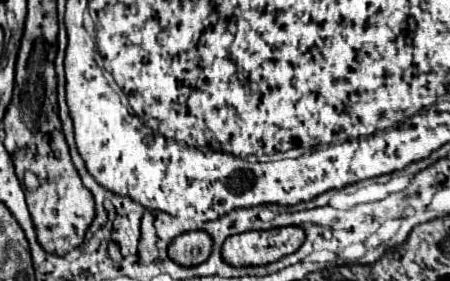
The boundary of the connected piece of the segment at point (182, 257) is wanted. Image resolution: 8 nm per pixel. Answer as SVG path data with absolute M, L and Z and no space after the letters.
M188 231L178 235L170 247L168 255L172 261L180 265L198 265L200 261L206 261L212 251L212 237L206 231Z

